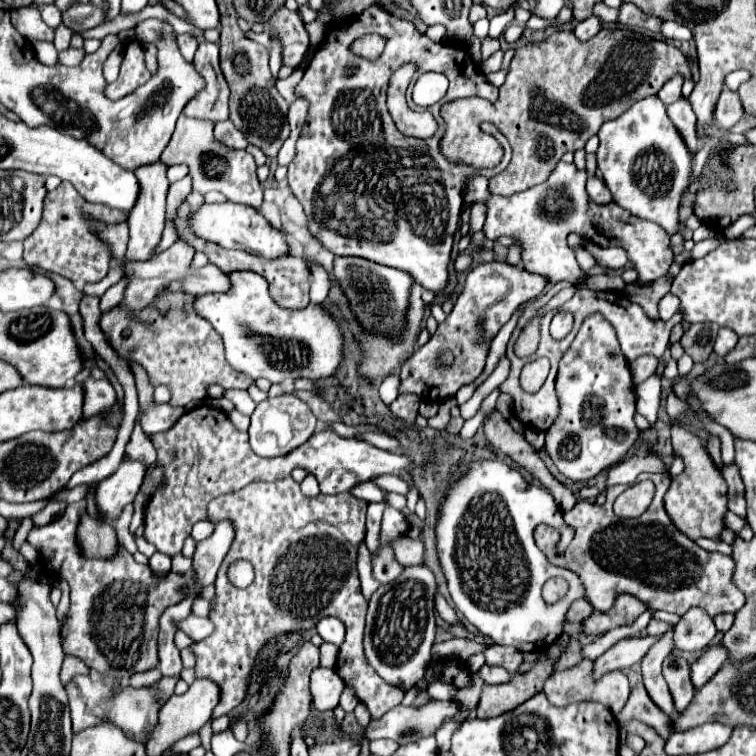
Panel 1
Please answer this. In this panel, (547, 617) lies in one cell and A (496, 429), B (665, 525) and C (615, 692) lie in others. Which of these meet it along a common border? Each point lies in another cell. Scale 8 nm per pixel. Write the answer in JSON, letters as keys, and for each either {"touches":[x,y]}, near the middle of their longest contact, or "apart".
{"A":{"touches":[551,494]},"B":{"touches":[551,562]},"C":"apart"}

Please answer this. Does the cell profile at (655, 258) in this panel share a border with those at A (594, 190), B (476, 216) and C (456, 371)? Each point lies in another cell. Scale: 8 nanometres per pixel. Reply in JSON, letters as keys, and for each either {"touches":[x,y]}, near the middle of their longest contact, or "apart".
{"A":{"touches":[591,197]},"B":{"touches":[485,212]},"C":{"touches":[535,273]}}

